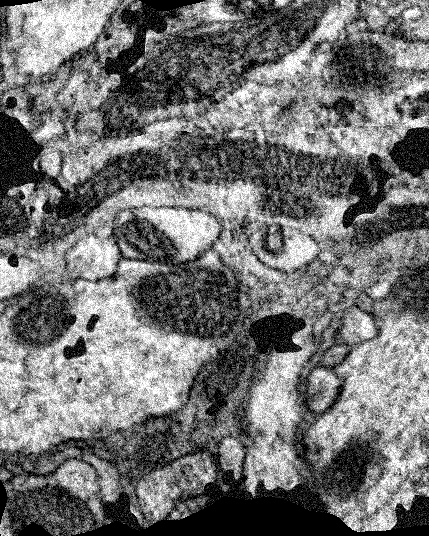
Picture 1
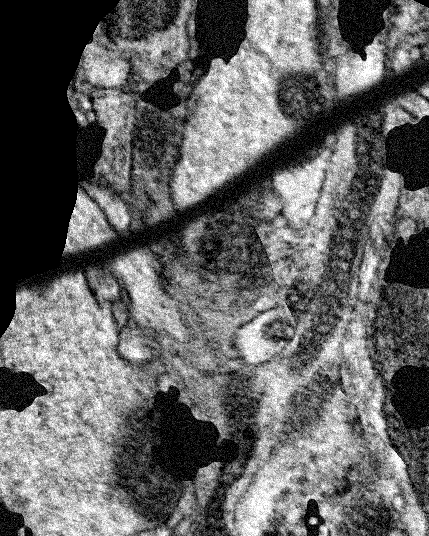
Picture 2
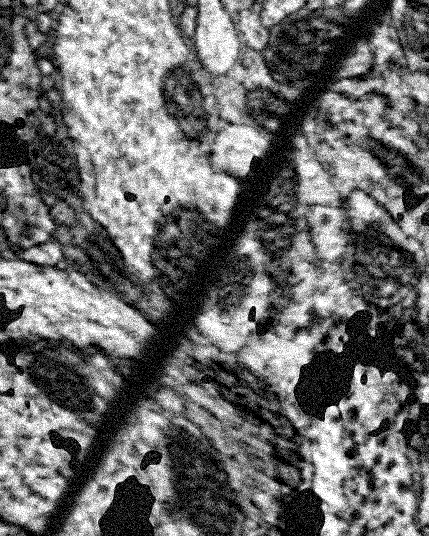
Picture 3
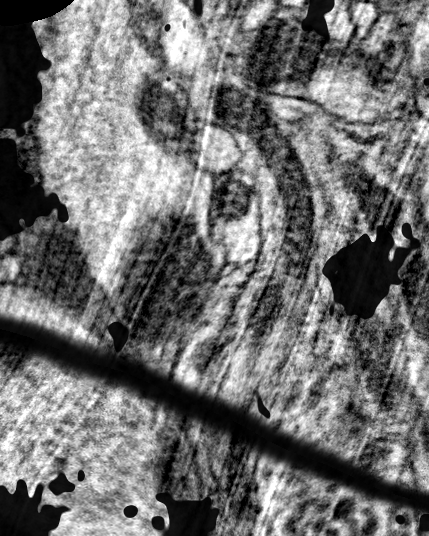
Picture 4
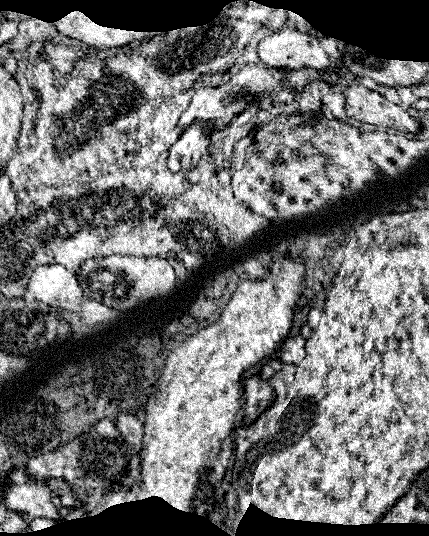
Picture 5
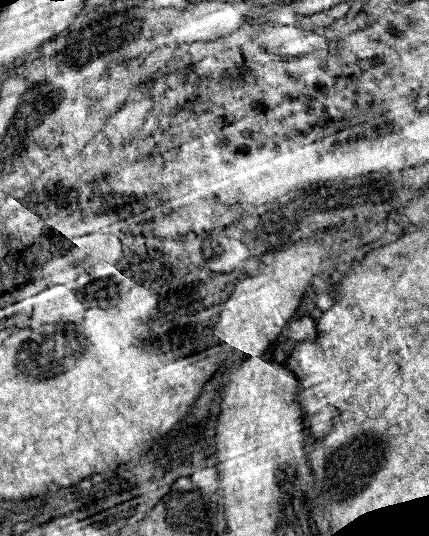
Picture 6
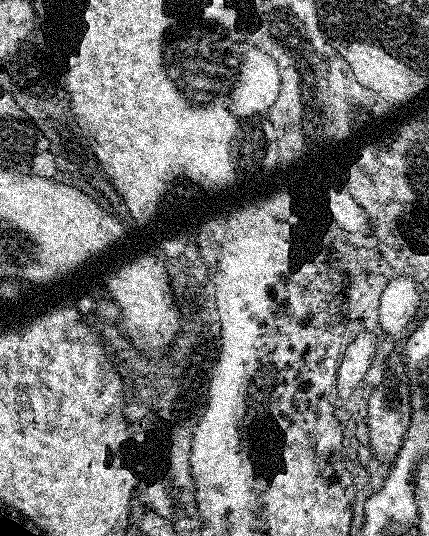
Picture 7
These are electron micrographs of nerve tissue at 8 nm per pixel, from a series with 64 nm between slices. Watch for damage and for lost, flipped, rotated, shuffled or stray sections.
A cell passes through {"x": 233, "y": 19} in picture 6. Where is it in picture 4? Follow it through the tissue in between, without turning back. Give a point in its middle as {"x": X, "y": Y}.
{"x": 424, "y": 377}

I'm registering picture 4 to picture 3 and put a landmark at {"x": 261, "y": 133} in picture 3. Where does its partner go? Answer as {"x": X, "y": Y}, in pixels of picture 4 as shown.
{"x": 230, "y": 132}

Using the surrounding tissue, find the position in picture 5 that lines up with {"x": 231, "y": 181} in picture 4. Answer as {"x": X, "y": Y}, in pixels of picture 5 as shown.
{"x": 90, "y": 282}

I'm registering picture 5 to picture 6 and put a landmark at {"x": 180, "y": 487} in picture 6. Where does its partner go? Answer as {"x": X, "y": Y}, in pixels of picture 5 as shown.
{"x": 102, "y": 429}

